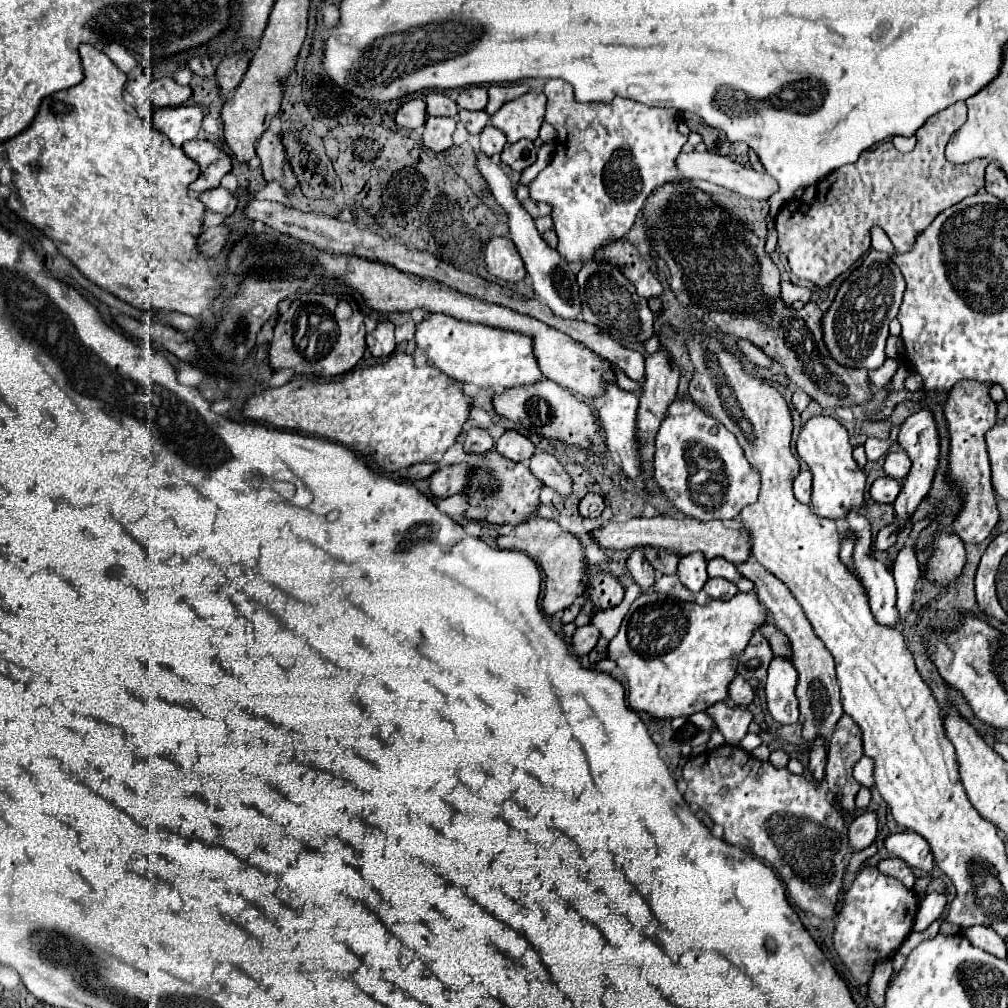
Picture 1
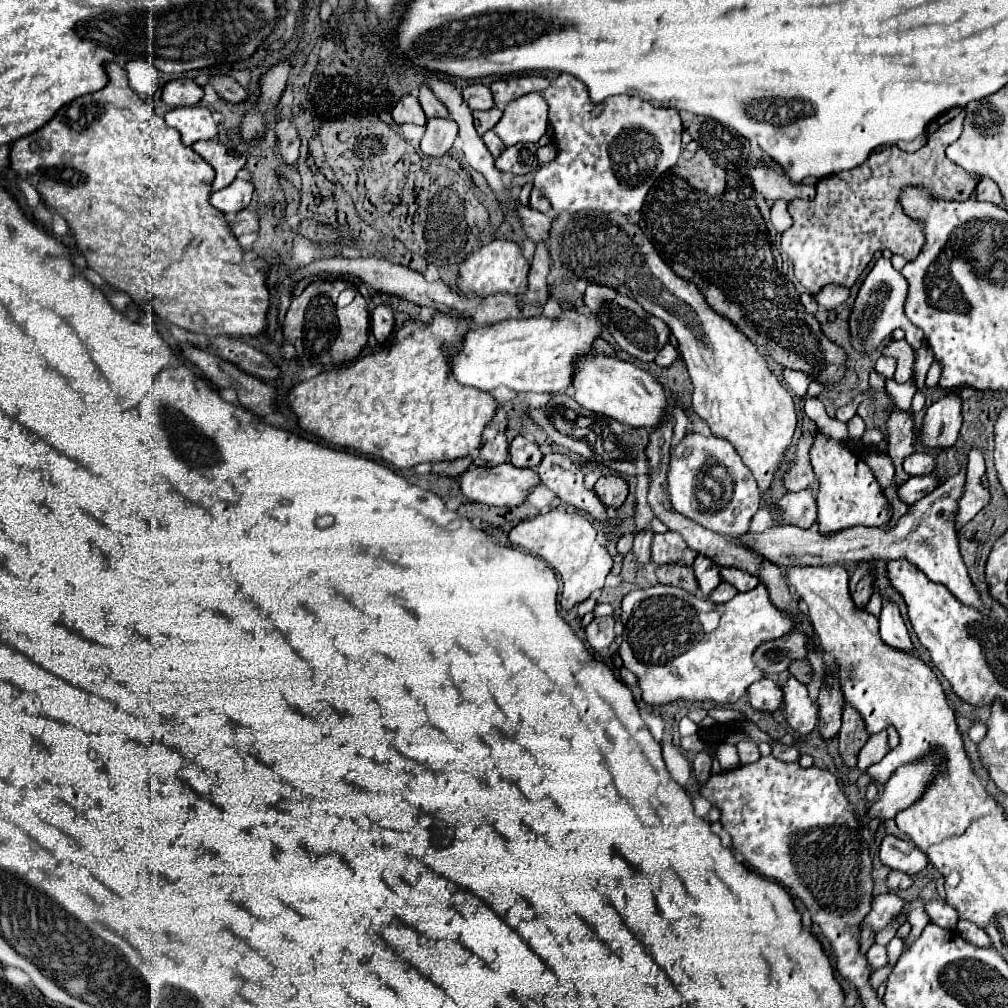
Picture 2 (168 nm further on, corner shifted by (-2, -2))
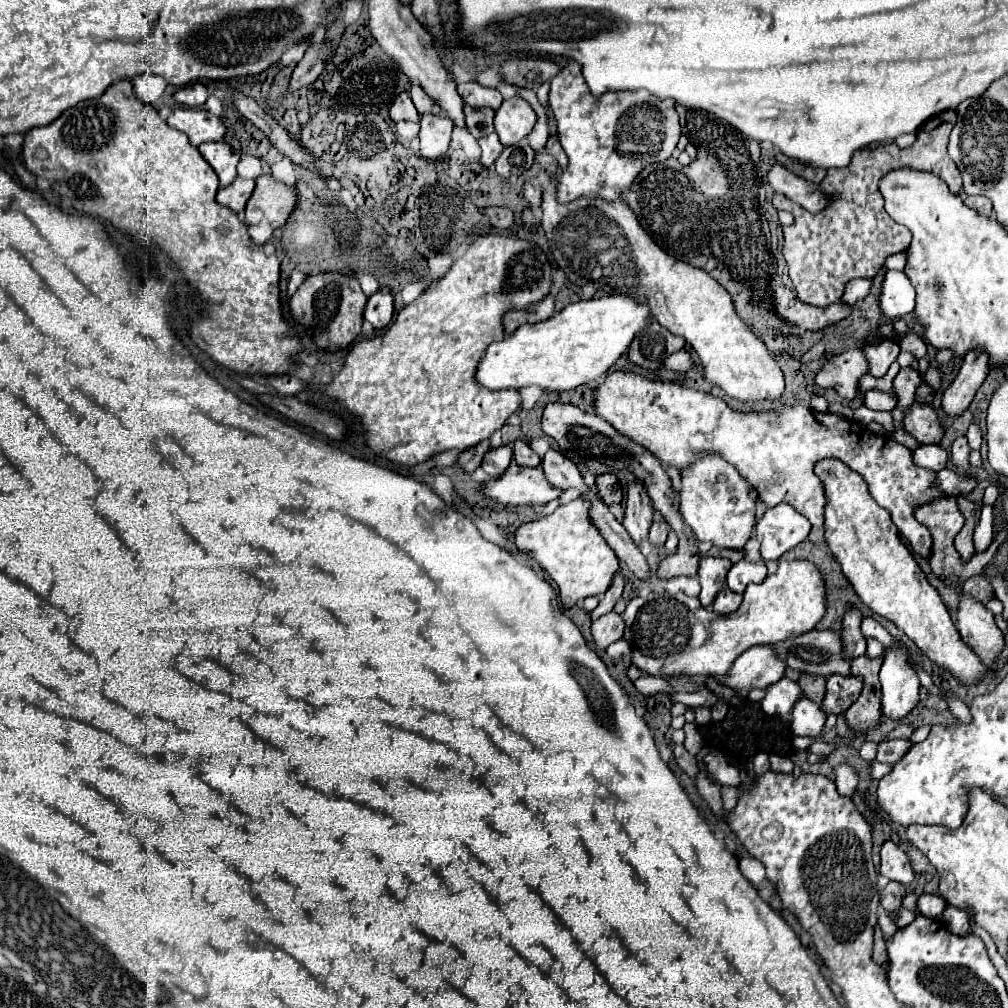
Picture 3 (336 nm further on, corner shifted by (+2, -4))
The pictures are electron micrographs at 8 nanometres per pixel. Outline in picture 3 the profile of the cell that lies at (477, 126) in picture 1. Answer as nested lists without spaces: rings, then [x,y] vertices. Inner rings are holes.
[[[465,106],[465,120],[467,128],[475,138],[483,138],[493,132],[493,116],[495,112],[489,108],[471,108]]]

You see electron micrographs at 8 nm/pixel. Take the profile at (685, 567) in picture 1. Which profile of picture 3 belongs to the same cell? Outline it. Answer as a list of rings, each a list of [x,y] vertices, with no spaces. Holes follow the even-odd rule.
[[[703,558],[699,562],[699,580],[701,580],[701,594],[699,600],[707,608],[713,600],[719,588],[725,584],[725,576],[731,568],[731,560],[727,558]]]

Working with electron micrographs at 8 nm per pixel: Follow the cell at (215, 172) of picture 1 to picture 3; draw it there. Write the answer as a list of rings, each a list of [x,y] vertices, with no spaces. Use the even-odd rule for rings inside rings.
[[[217,140],[217,142],[205,142],[199,144],[197,150],[203,154],[203,158],[211,164],[211,168],[217,172],[219,176],[219,186],[225,188],[229,186],[235,176],[237,176],[237,162],[241,158],[239,150],[233,150],[227,142]]]

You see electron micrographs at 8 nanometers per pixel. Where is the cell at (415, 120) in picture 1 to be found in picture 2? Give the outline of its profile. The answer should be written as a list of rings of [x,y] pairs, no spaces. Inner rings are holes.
[[[405,96],[393,108],[393,120],[397,124],[411,122],[411,124],[417,124],[417,126],[425,126],[427,118],[425,118],[425,112],[423,112],[421,104],[417,102],[417,98],[415,96]]]

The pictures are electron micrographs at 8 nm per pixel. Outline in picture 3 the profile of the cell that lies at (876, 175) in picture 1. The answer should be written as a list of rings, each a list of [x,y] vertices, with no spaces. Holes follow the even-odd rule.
[[[953,110],[937,114],[917,130],[913,146],[901,150],[895,142],[879,144],[875,148],[863,148],[853,154],[853,160],[845,168],[827,170],[825,180],[819,184],[827,198],[827,208],[817,214],[807,212],[789,198],[775,194],[773,206],[787,210],[795,216],[795,224],[783,228],[783,256],[789,266],[789,276],[795,284],[797,296],[813,306],[829,306],[843,294],[843,286],[853,278],[873,278],[883,268],[887,256],[905,252],[909,248],[909,230],[895,220],[883,208],[883,196],[879,192],[879,180],[897,168],[917,168],[931,172],[947,182],[951,194],[961,192],[961,172],[947,154],[949,132],[957,120]]]

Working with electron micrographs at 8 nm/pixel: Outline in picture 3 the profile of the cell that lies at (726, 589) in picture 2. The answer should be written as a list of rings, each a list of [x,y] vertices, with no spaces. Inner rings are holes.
[[[725,586],[725,588],[721,588],[721,592],[717,594],[717,598],[715,598],[715,602],[713,602],[713,610],[719,612],[719,614],[729,614],[729,612],[733,612],[733,610],[739,608],[741,600],[743,600],[741,594],[735,594],[735,592],[731,592],[731,590]]]

